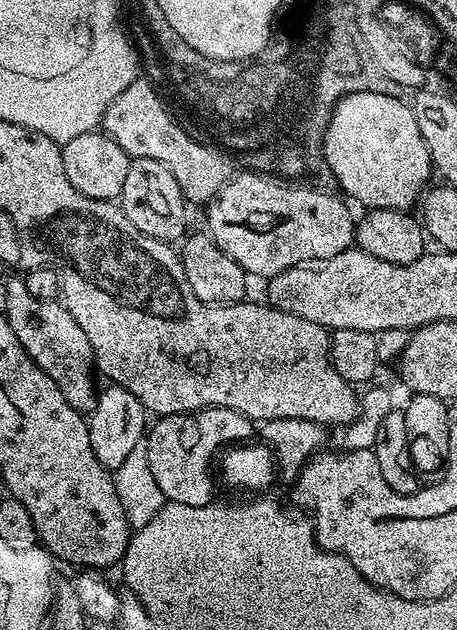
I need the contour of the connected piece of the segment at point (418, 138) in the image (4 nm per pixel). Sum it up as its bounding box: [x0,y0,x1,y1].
[324,93,434,209]

